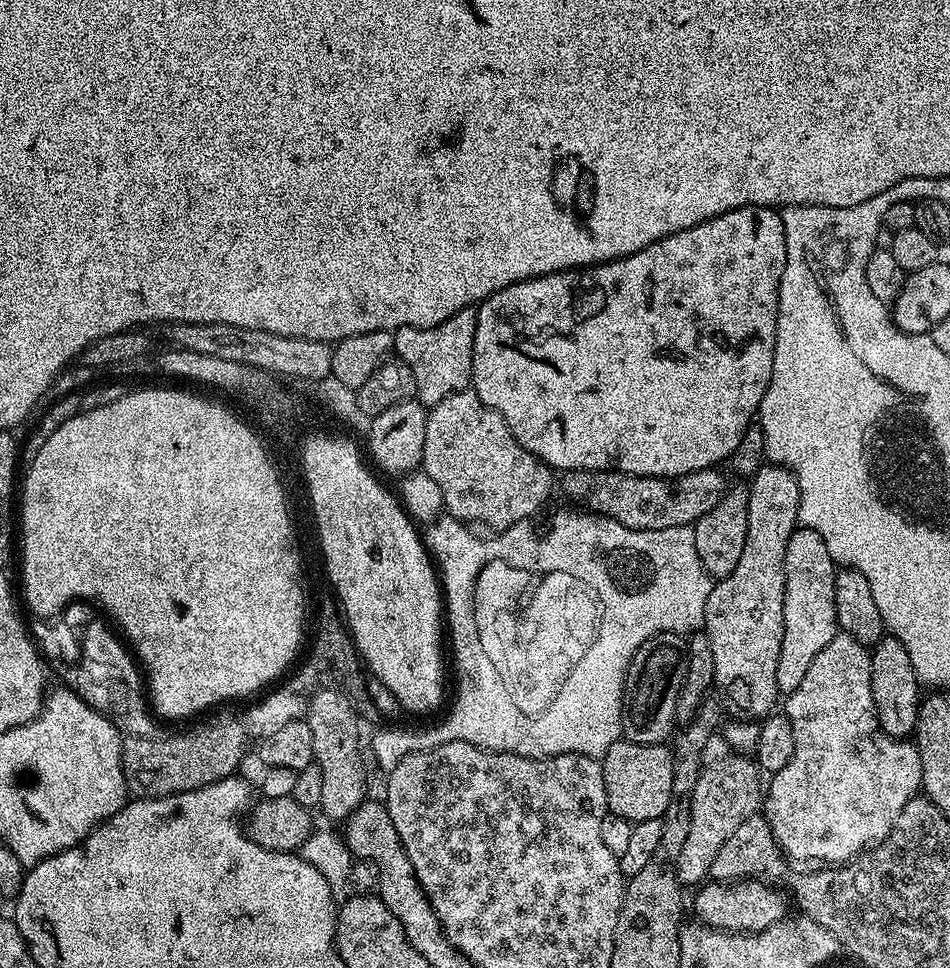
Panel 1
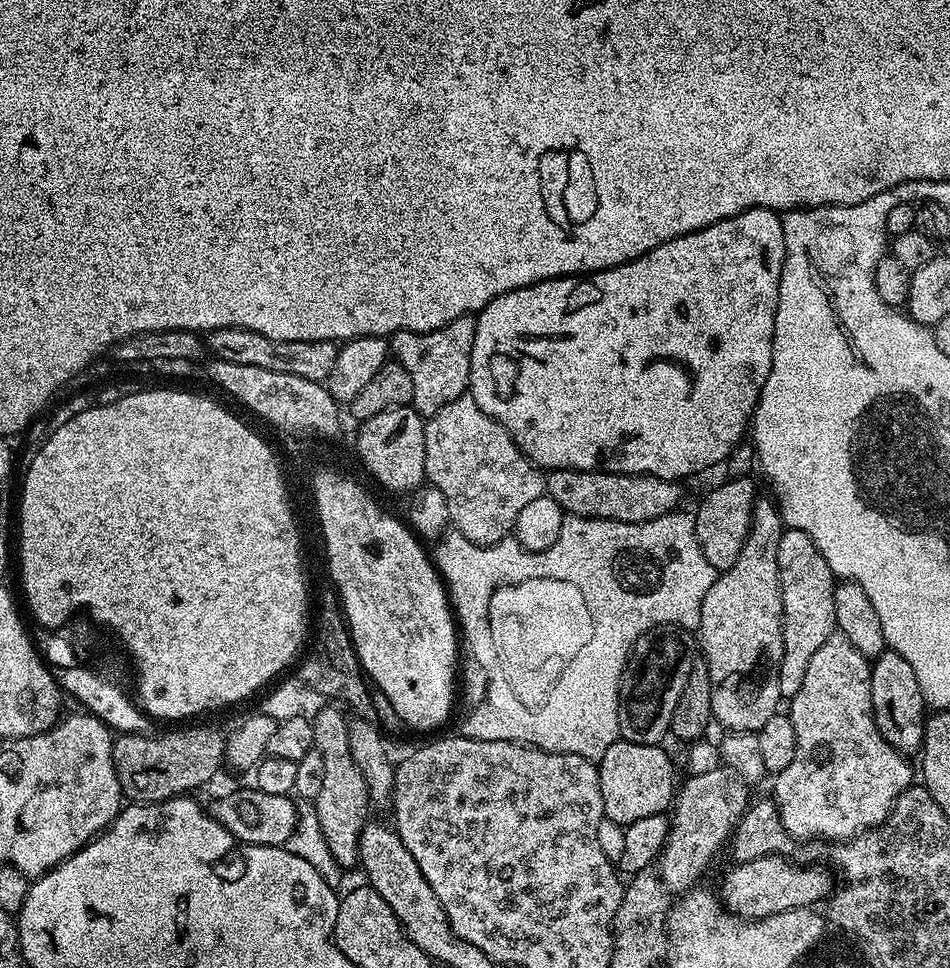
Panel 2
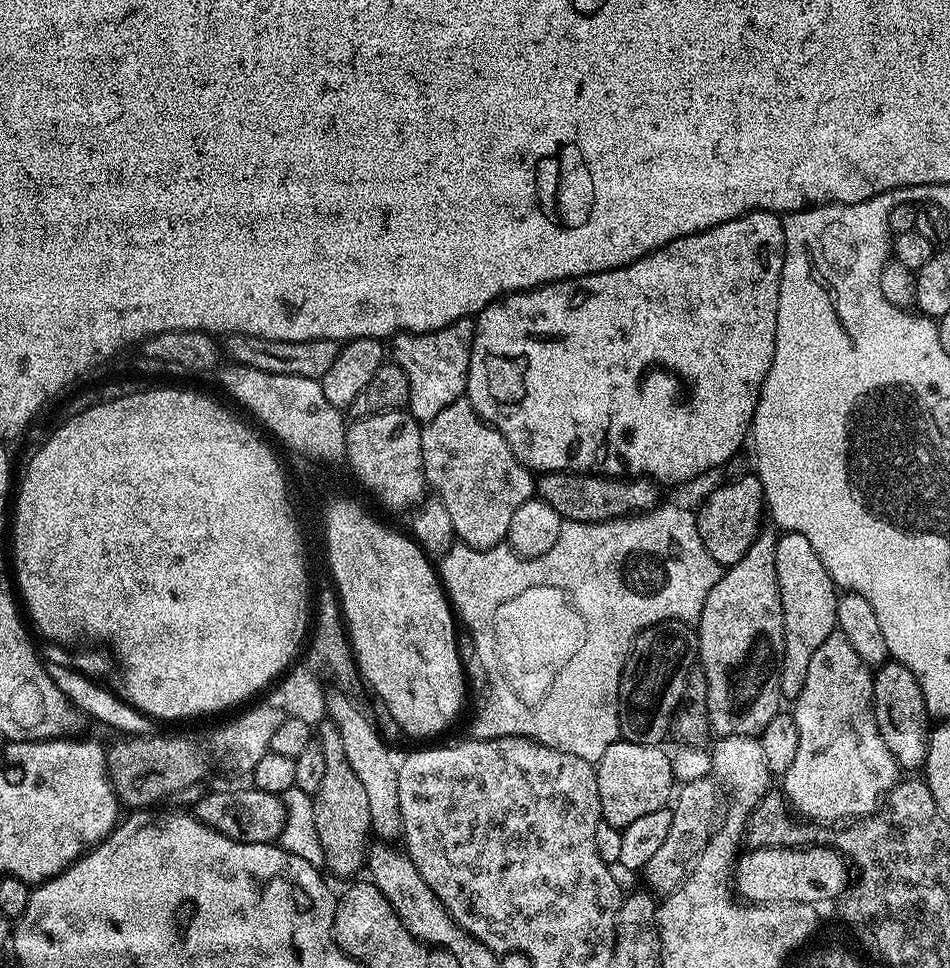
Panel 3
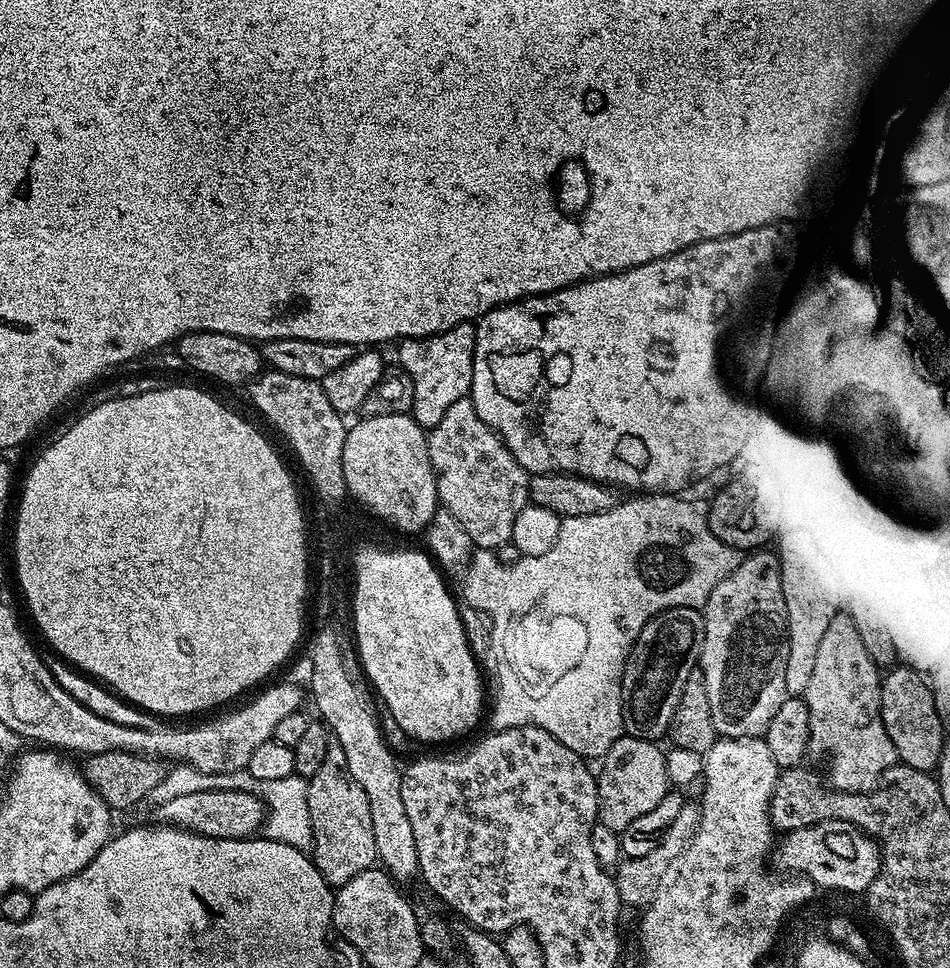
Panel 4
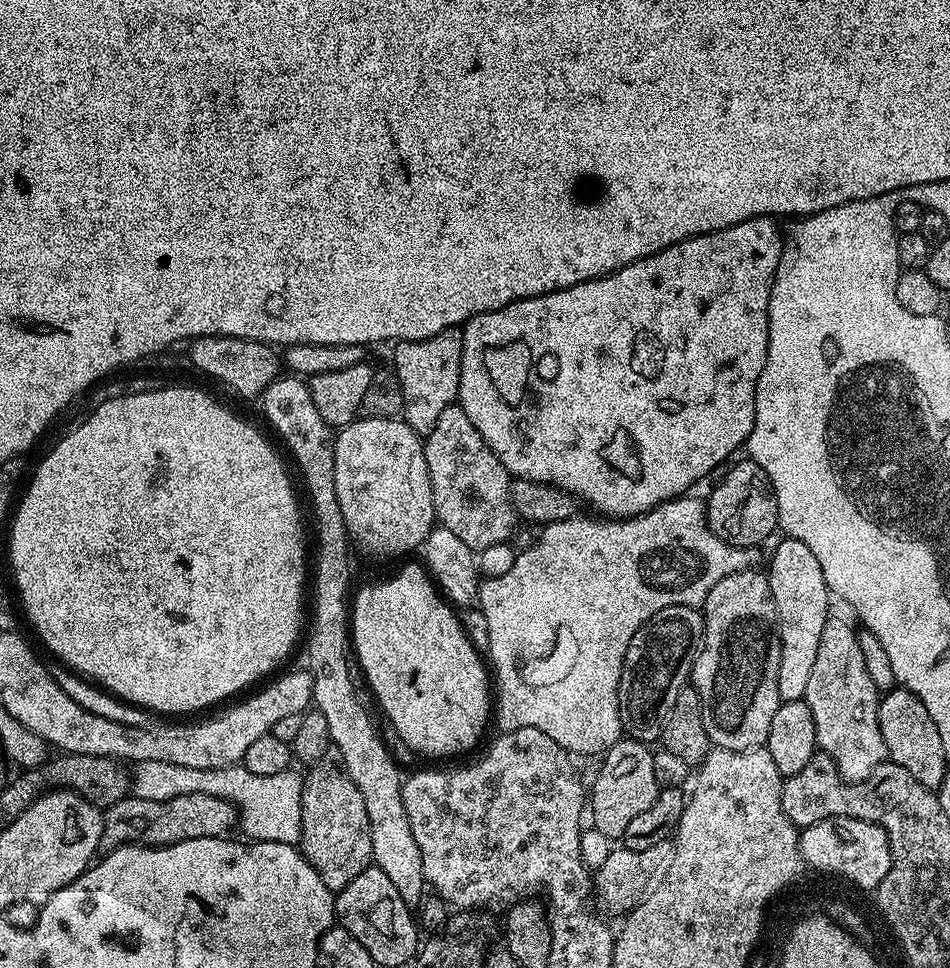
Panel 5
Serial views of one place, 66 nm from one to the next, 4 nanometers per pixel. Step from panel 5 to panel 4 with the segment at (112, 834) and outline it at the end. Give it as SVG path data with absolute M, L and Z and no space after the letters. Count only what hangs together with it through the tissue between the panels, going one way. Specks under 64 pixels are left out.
M198 790L194 794L178 794L178 798L170 798L157 803L155 819L165 826L183 828L186 832L195 832L201 836L218 838L219 840L247 840L255 837L264 827L264 803L249 792L230 790Z

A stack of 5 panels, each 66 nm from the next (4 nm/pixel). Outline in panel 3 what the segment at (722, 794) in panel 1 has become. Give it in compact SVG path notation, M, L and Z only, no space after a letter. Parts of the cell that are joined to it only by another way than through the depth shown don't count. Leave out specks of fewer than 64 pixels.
M711 779L695 780L689 784L680 784L678 788L678 800L680 796L680 805L672 808L672 825L670 826L670 834L666 834L666 842L662 842L661 848L654 854L654 858L650 858L650 862L646 862L646 866L642 869L642 876L649 884L647 887L656 894L667 894L679 888L681 880L686 875L686 869L695 861L700 852L708 844L708 838L714 831L714 823L712 819L716 816L716 788L717 785Z

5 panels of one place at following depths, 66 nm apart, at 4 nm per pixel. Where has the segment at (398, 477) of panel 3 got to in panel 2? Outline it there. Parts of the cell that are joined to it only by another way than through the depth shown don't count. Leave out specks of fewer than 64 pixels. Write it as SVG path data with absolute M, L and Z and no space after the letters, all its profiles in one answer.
M409 406L386 410L382 414L374 414L374 418L363 421L359 425L360 433L356 436L356 452L364 463L364 468L388 492L408 492L412 494L425 483L426 477L426 442L424 441L425 417L419 416L416 409Z

